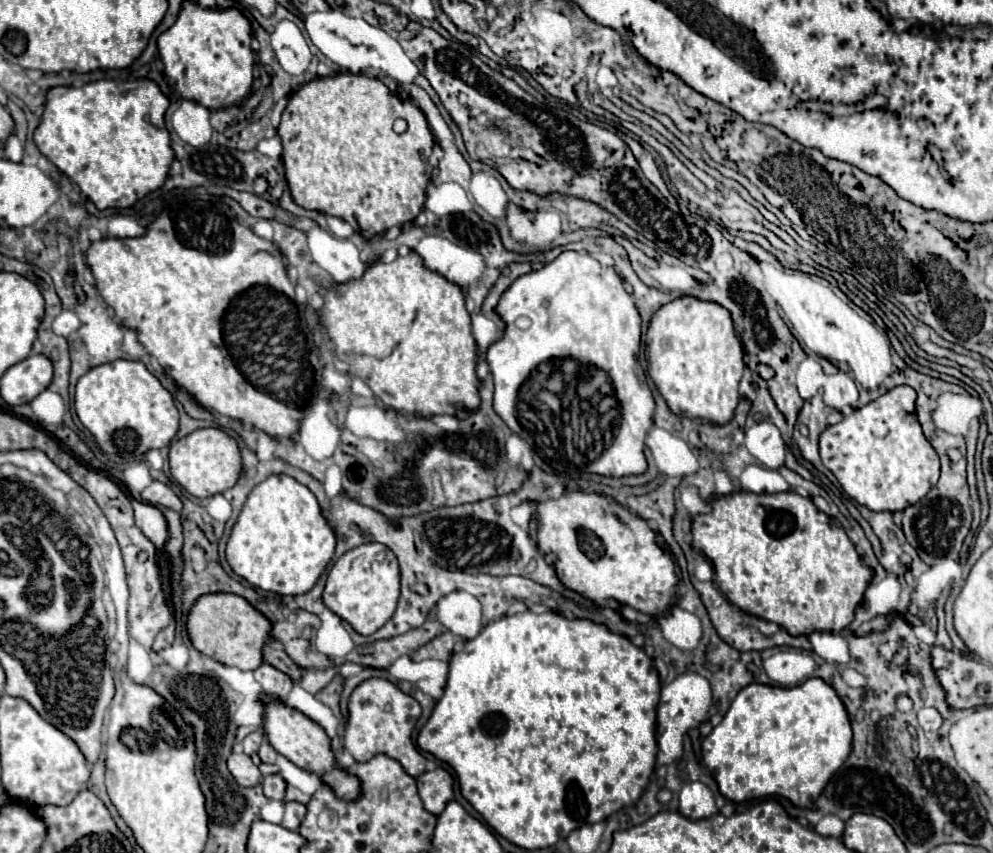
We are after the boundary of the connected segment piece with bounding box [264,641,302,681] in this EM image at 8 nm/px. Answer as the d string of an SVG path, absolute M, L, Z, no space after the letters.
M270 641L268 647L264 647L264 661L268 661L270 665L274 665L276 669L284 671L288 677L292 677L294 681L300 681L302 675L302 667L298 667L284 651L280 641Z

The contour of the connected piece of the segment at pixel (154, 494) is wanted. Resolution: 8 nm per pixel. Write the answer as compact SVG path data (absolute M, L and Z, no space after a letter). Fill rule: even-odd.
M154 481L148 489L144 489L142 499L146 499L148 503L152 503L156 507L168 507L174 511L182 511L182 507L184 507L180 497L174 493L174 489L160 481Z

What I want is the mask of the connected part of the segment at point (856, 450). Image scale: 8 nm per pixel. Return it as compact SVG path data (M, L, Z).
M908 385L894 387L862 409L856 409L852 415L844 417L840 423L828 425L820 435L820 457L824 467L836 475L842 489L854 501L872 511L904 511L936 485L940 473L938 455L924 437L916 417L916 391Z

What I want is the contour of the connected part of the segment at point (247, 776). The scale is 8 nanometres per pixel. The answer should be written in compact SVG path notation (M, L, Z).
M232 753L228 759L228 769L242 787L254 787L262 783L260 769L252 763L252 759L246 753Z

